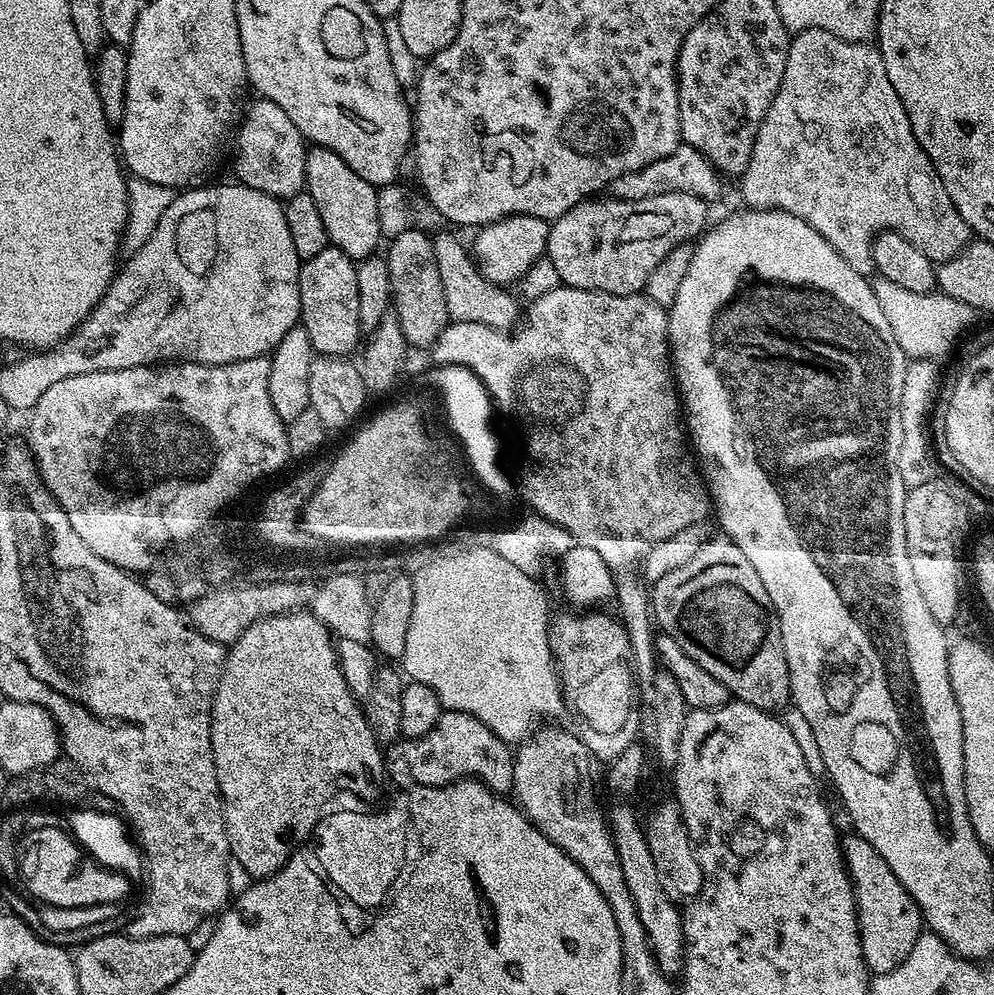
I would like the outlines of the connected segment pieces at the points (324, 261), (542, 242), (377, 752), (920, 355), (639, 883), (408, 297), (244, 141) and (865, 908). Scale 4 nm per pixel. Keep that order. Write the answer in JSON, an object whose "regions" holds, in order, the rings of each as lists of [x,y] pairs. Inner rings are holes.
{"regions":[[[[329,247],[300,266],[300,324],[310,334],[313,353],[347,357],[362,340],[358,322],[357,261]]],[[[508,216],[493,224],[483,225],[476,236],[476,241],[470,244],[470,255],[476,261],[476,269],[490,282],[501,286],[512,286],[520,282],[537,260],[545,255],[548,246],[549,221],[533,216]]],[[[311,610],[283,612],[277,616],[262,618],[251,624],[227,649],[224,671],[220,673],[220,682],[216,685],[216,697],[212,700],[212,753],[220,794],[224,797],[228,850],[232,858],[242,862],[243,868],[252,876],[253,881],[265,880],[267,876],[274,875],[288,861],[289,856],[303,845],[300,843],[304,839],[307,841],[313,835],[317,819],[322,812],[320,784],[332,784],[336,792],[358,794],[377,790],[379,780],[383,781],[386,776],[382,746],[374,738],[357,697],[350,694],[350,686],[346,686],[346,678],[342,678],[334,637],[328,631],[328,627]]],[[[879,278],[872,280],[872,289],[874,298],[878,298],[878,306],[882,306],[882,314],[886,314],[890,322],[890,330],[894,330],[898,346],[902,346],[904,355],[912,360],[935,361],[936,356],[950,351],[952,343],[956,339],[957,343],[977,323],[975,308],[966,306],[966,302],[958,302],[958,298],[945,296],[939,290],[913,294],[911,290],[902,290],[902,286]]],[[[616,804],[610,810],[610,831],[612,841],[618,850],[618,862],[622,862],[622,875],[626,877],[626,886],[634,897],[634,906],[638,906],[638,918],[642,918],[642,927],[652,947],[658,966],[670,978],[675,977],[684,966],[684,935],[682,934],[682,912],[677,901],[666,894],[658,870],[654,867],[654,858],[650,855],[650,846],[646,842],[644,824],[636,817],[636,812],[628,804]]],[[[408,229],[390,240],[386,259],[390,272],[390,286],[392,287],[391,307],[394,309],[396,321],[402,326],[402,334],[406,342],[413,349],[424,348],[435,344],[440,337],[441,330],[449,324],[446,298],[442,294],[442,278],[438,278],[438,262],[434,262],[434,246],[432,236],[418,229]]],[[[256,98],[256,101],[247,105],[246,111],[243,113],[242,119],[238,125],[238,131],[234,136],[234,144],[236,140],[236,176],[235,179],[241,184],[250,186],[254,190],[262,190],[262,194],[270,194],[275,196],[277,200],[283,202],[289,200],[294,194],[305,191],[304,187],[304,158],[306,155],[306,141],[304,135],[298,130],[298,126],[294,126],[294,122],[290,122],[290,117],[286,115],[286,110],[282,110],[282,106],[274,106],[274,102],[263,98]]],[[[845,835],[842,840],[844,849],[844,867],[852,879],[852,889],[856,895],[856,917],[860,927],[860,941],[864,961],[872,976],[890,974],[914,950],[914,942],[918,942],[922,929],[925,927],[924,917],[921,916],[914,898],[894,878],[894,870],[886,866],[882,854],[870,846],[860,836]]]]}

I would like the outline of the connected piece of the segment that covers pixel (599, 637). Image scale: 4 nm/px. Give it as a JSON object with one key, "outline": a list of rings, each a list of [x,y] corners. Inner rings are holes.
{"outline":[[[567,610],[550,624],[548,641],[552,651],[552,660],[556,663],[556,676],[560,680],[560,690],[564,694],[565,705],[573,708],[590,727],[582,732],[584,745],[597,761],[610,762],[626,750],[637,739],[632,728],[624,728],[632,720],[632,703],[638,697],[638,685],[630,663],[631,642],[623,623],[615,615],[607,616],[604,610]]]}

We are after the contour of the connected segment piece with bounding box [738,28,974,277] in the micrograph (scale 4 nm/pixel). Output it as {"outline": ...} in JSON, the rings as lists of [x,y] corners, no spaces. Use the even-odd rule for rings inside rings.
{"outline":[[[817,28],[791,37],[778,94],[774,94],[774,102],[754,138],[750,162],[738,184],[748,208],[777,208],[802,218],[858,274],[867,277],[876,270],[872,243],[881,232],[902,234],[906,242],[918,246],[934,262],[954,258],[974,236],[954,202],[950,202],[950,194],[946,194],[946,186],[942,186],[926,150],[914,138],[910,118],[894,86],[890,86],[879,47],[843,40]]]}

